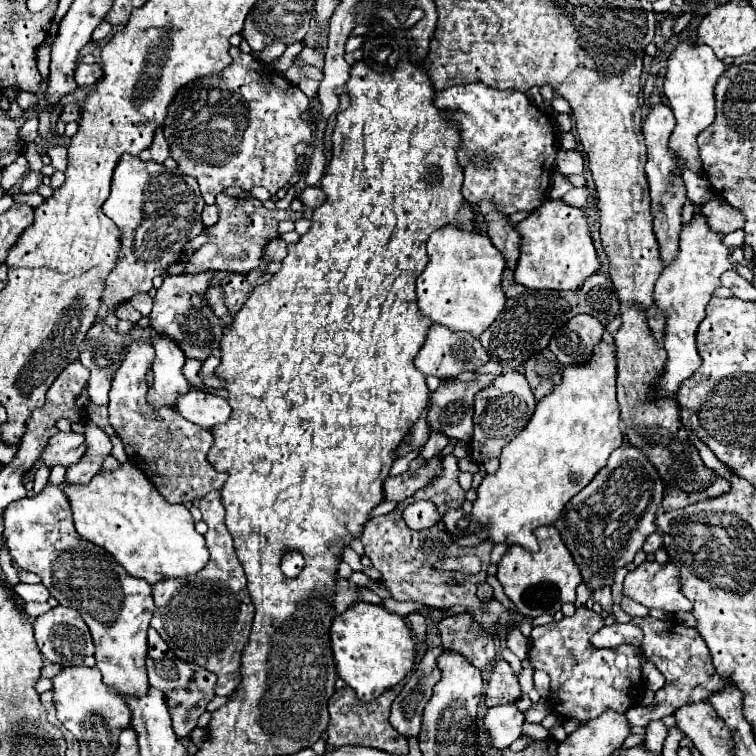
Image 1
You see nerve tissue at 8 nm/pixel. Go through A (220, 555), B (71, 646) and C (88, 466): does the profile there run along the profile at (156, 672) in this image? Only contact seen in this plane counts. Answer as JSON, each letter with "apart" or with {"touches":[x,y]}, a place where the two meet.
{"A":{"touches":[185,660]},"B":"apart","C":{"touches":[145,657]}}

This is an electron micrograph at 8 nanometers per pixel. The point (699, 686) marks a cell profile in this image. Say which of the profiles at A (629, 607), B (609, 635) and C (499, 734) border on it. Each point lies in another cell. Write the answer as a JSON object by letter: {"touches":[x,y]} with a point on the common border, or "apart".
{"A":{"touches":[640,617]},"B":{"touches":[640,632]},"C":"apart"}

